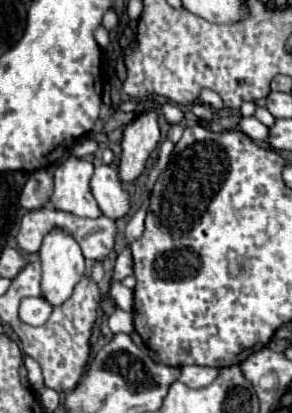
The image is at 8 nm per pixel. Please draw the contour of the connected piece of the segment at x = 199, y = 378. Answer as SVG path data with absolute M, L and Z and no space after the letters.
M182 366L180 368L180 382L186 384L188 388L204 388L208 384L214 382L214 378L218 376L216 368L210 366Z

